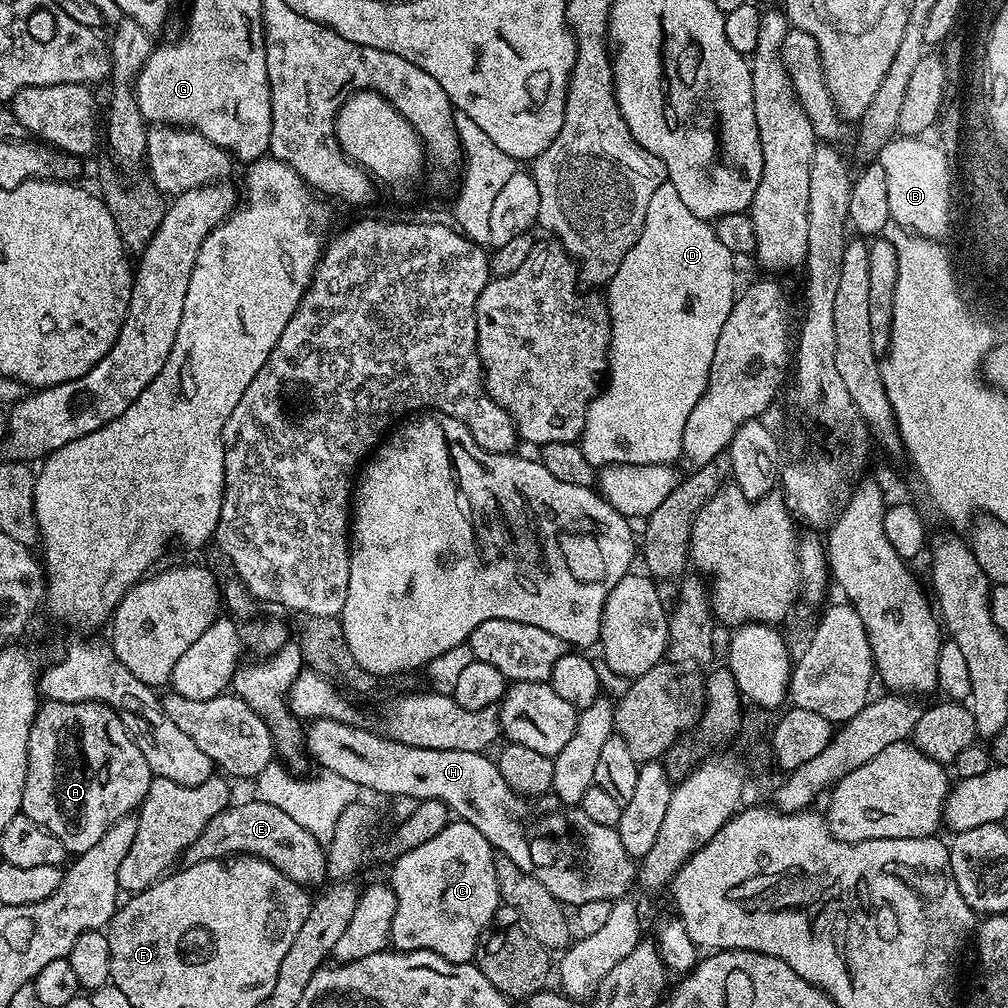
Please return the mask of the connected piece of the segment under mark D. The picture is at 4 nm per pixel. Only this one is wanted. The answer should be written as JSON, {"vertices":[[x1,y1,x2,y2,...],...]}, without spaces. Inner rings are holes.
{"vertices":[[664,183,654,190,654,198,650,198,650,206,646,206,646,222,642,226,642,234,634,246,630,246,630,254,622,258,622,266,618,266,618,274,606,285,606,299,608,302,608,313,610,314,610,346,608,347,608,370,606,373,606,387,600,395,595,396,590,402,586,414,586,426,580,435,579,445,582,454,586,454,586,462,597,466,606,464,637,464,638,466,650,466,651,464,672,464,679,461,682,456,682,445,684,443,684,427,686,418,694,410,698,398,708,385,710,374,710,362,714,362,714,346,718,346,718,334,722,334,722,325,726,318,730,318,732,304,736,301,738,287,736,288,736,264,733,254,718,242,716,229,707,220,699,220,690,209,678,198,678,190,674,186]]}

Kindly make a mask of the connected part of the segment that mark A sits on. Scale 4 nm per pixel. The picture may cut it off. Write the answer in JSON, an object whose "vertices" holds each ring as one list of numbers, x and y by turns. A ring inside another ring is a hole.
{"vertices":[[48,700,37,707,36,717,30,726,26,782,22,786,20,810,26,818,30,818,34,822,38,822,38,826,50,830,50,834,54,834,54,838,58,838,58,842,62,842,65,853,79,854,90,850,90,846,94,846,94,842,98,842,98,838,102,838,102,834,106,834,106,830,110,830,110,826,114,826,114,822,118,822,123,816,133,815,139,809,140,803,144,801,146,794,150,790,153,779,146,758,142,758,142,750,138,750,138,746,132,740,132,735,126,730,126,726,121,722,120,716,114,709,98,702,58,702,57,700]]}

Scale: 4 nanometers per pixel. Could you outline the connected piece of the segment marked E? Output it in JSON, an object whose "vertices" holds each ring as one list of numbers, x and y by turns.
{"vertices":[[249,798,245,804,233,803,206,824,206,830,190,842,184,851,182,860,185,865,197,864,203,860,226,860,237,856,257,856,260,860,270,862,286,878,305,886,323,885,324,875,330,872,328,853,321,837,306,830,278,806,267,804,255,798]]}

